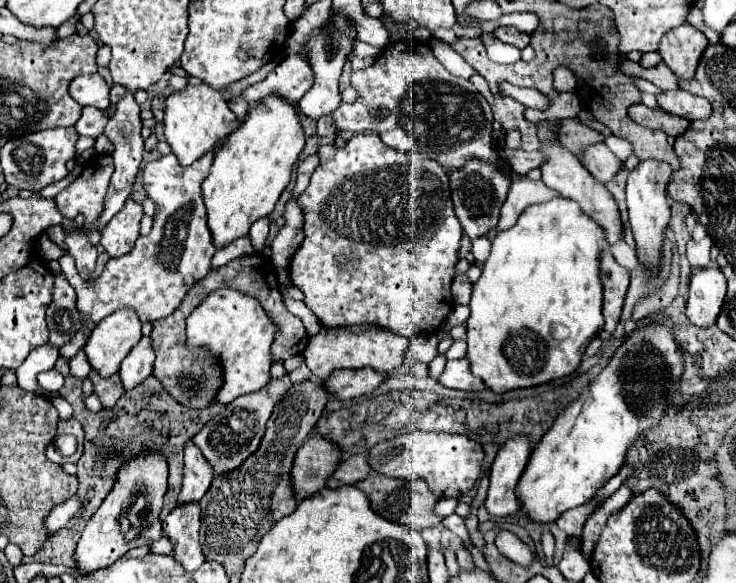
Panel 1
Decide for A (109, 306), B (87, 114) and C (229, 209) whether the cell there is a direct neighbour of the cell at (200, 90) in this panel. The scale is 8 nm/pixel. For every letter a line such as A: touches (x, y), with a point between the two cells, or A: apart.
A: touches (193, 161)
B: apart
C: touches (229, 134)

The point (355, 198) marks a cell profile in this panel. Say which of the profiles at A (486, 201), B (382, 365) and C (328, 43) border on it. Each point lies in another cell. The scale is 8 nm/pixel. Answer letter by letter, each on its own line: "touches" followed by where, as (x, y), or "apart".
A: touches (452, 204)
B: touches (398, 333)
C: apart

